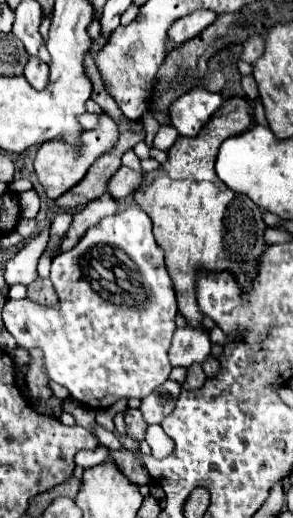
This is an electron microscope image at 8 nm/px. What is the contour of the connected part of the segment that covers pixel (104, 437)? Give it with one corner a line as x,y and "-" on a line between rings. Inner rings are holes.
97,425
97,437
99,437
99,441
101,441
107,449
111,449
111,451
123,449
123,445
119,443
119,439
117,439
111,431
105,431
105,429
103,429
103,427
99,427
99,425

